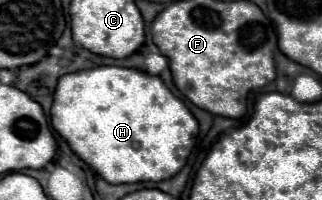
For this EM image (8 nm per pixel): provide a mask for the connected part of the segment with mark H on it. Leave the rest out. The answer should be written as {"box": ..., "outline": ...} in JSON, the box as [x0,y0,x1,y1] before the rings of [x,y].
{"box":[50,66,198,184],"outline":[[[120,66],[64,74],[54,92],[50,118],[70,148],[110,184],[172,178],[186,164],[198,136],[196,118],[158,76]]]}

